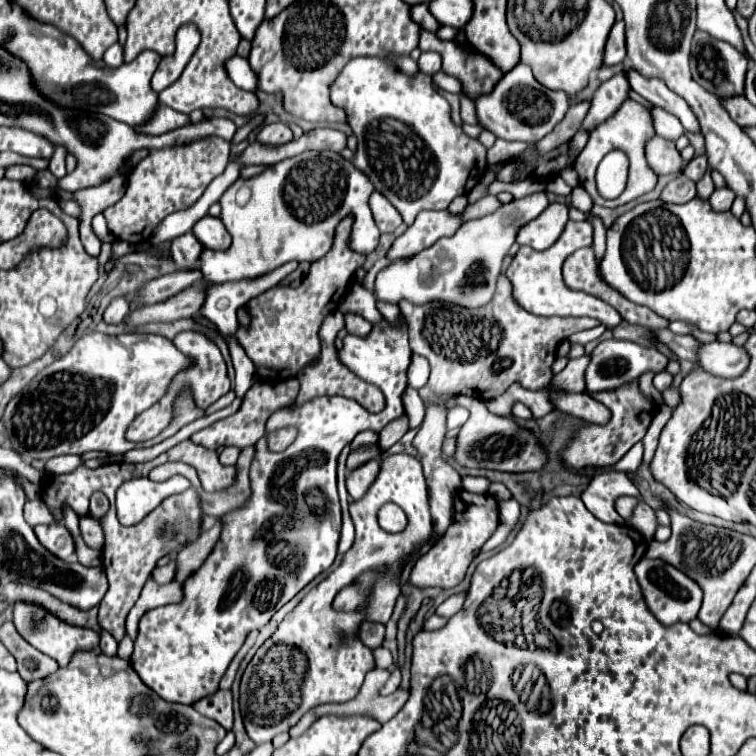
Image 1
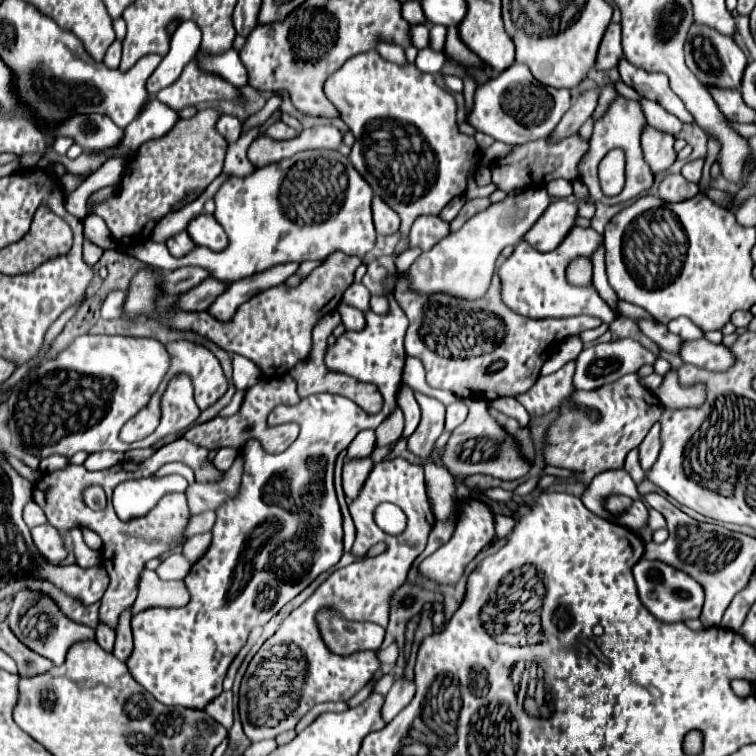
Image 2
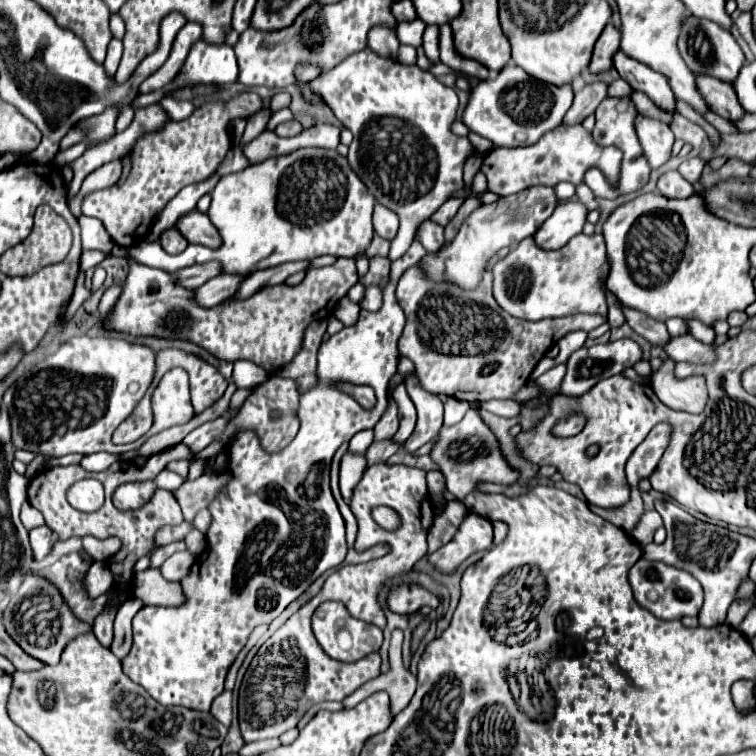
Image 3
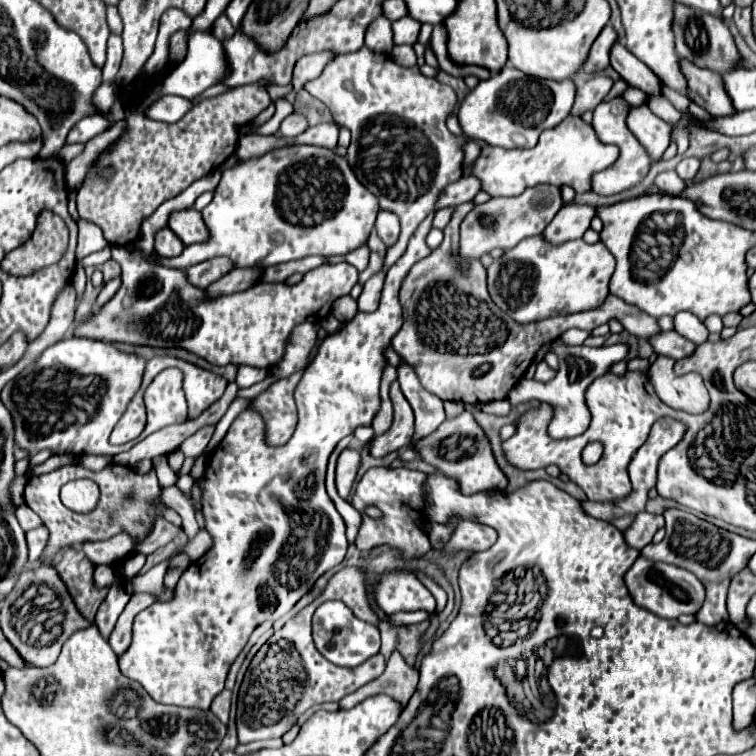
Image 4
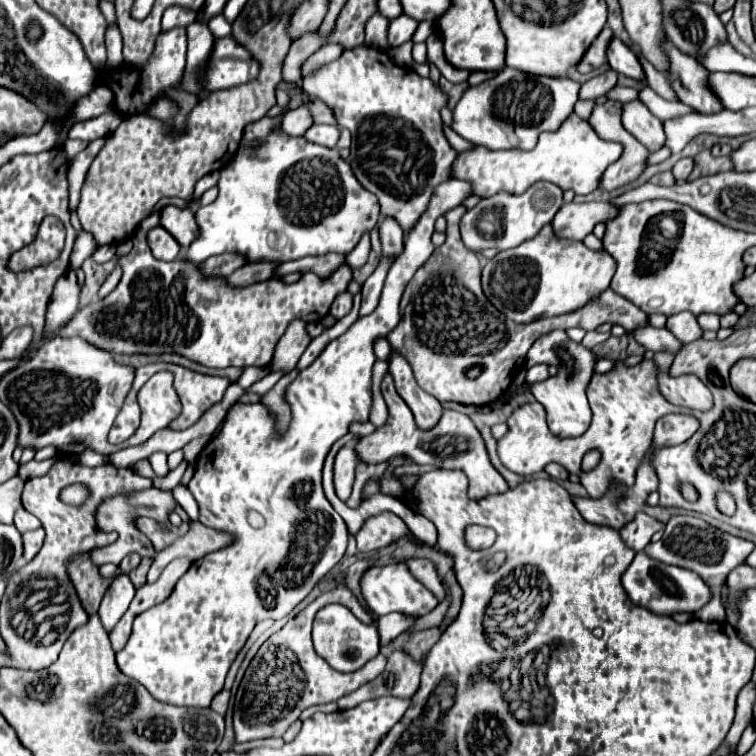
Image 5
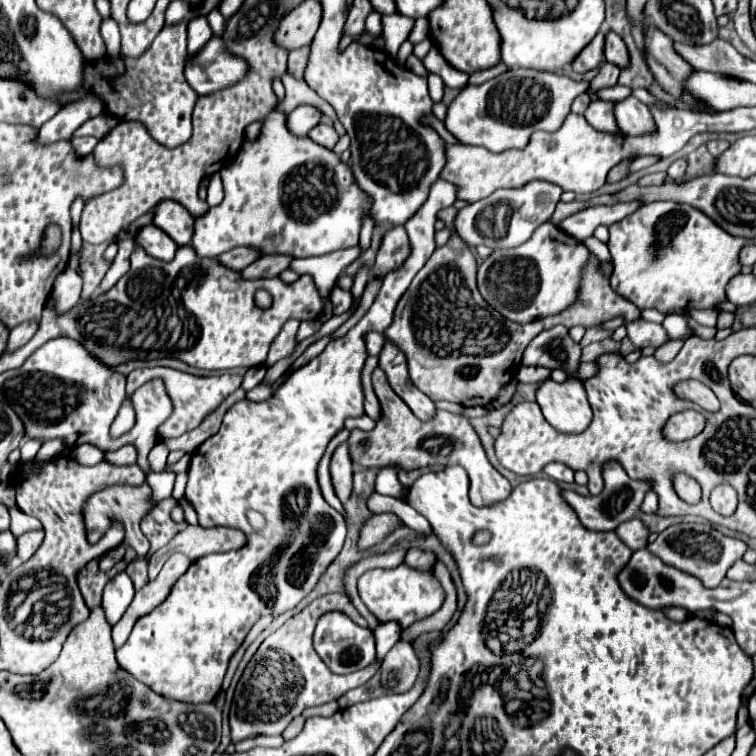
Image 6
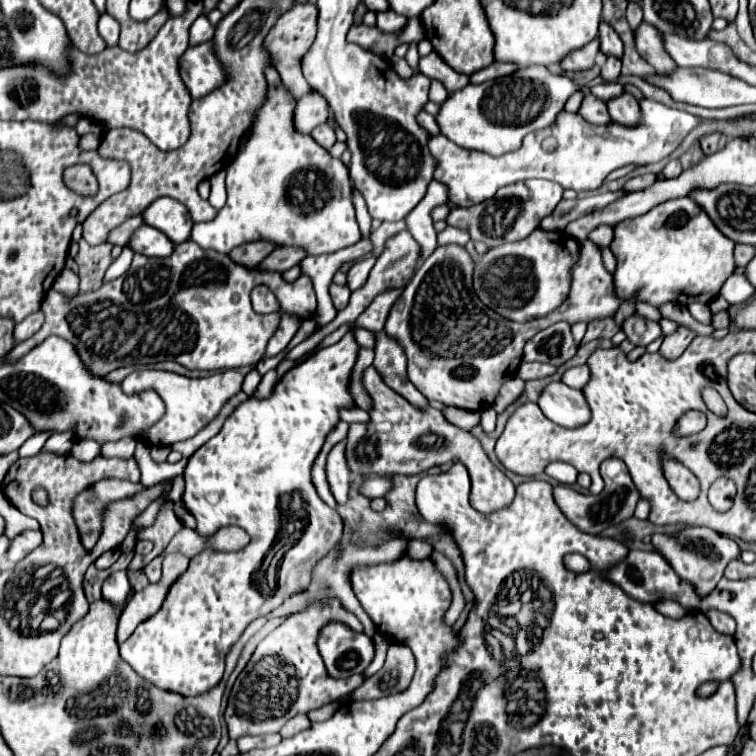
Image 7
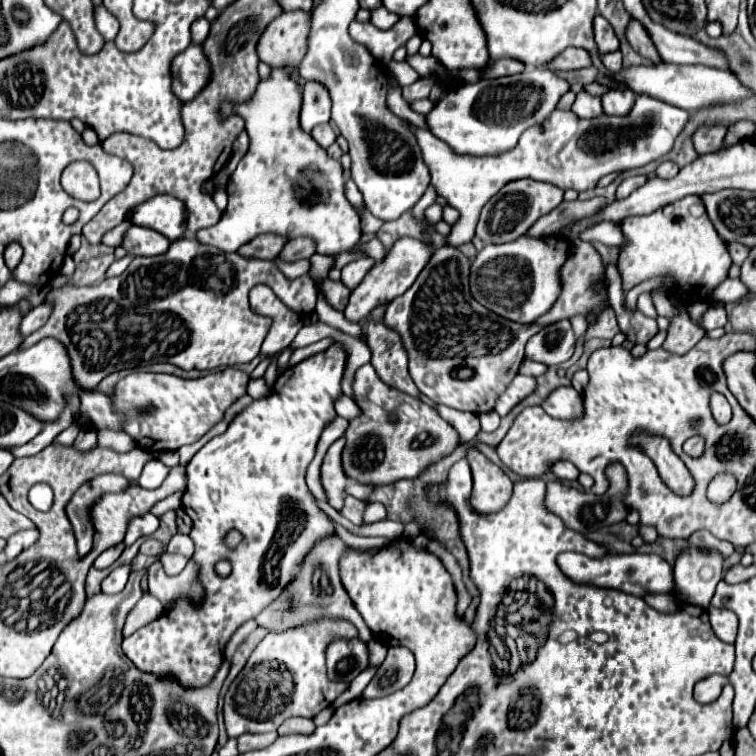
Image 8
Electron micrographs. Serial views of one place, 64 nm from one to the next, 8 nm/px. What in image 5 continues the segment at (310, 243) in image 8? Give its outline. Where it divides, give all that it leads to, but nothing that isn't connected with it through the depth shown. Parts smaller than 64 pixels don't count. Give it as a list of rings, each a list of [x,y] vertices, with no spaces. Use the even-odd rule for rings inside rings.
[[[248,262],[246,266],[242,266],[240,270],[236,270],[226,280],[228,280],[230,286],[250,286],[250,284],[264,282],[264,280],[272,278],[274,272],[276,272],[276,264],[268,264],[268,262]]]

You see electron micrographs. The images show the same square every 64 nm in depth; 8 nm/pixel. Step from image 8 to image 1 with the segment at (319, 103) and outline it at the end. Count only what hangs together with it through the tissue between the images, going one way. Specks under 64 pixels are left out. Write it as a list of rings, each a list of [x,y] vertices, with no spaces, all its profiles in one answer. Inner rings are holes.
[[[282,122],[266,124],[258,134],[258,142],[262,144],[286,144],[290,140],[292,140],[292,130]]]

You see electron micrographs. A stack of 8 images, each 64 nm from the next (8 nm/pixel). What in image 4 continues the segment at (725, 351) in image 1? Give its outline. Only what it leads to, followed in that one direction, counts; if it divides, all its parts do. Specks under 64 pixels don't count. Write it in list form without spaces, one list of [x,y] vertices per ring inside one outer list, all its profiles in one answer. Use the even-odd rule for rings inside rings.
[[[658,332],[658,334],[650,336],[648,342],[656,354],[670,356],[674,360],[678,360],[682,356],[690,356],[694,352],[694,344],[676,332]]]

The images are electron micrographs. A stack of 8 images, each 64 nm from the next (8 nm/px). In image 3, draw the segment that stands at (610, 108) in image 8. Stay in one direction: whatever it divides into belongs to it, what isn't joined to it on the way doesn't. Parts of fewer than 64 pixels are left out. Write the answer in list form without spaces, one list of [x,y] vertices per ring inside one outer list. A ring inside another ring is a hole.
[[[638,114],[634,120],[634,128],[650,166],[660,168],[670,158],[670,150],[674,144],[674,134],[670,126],[660,120]]]

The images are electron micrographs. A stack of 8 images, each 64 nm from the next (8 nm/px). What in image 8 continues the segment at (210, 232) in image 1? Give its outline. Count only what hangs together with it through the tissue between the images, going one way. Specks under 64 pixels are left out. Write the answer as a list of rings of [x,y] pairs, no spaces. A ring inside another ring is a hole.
[[[160,194],[154,196],[152,200],[146,200],[144,204],[140,204],[140,208],[134,208],[128,214],[128,220],[136,226],[144,226],[160,232],[168,240],[182,238],[186,230],[184,204],[180,204],[180,200],[168,194]]]

